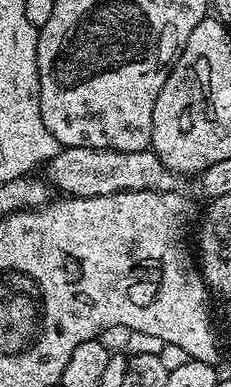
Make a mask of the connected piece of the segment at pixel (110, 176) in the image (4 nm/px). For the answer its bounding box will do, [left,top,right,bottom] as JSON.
[44,147,179,197]

